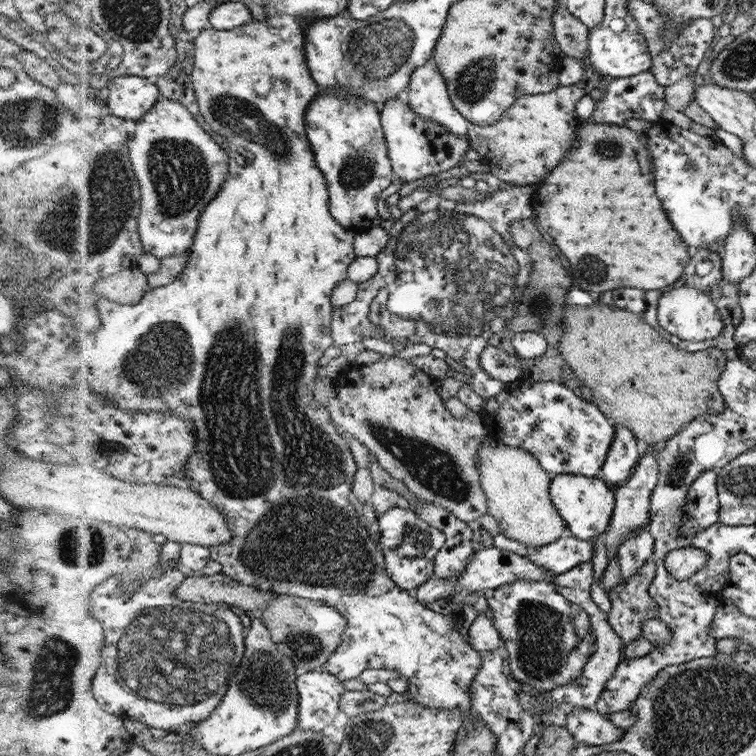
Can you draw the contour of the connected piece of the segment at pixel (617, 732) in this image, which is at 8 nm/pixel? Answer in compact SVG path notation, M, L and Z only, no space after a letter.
M575 709L566 716L565 728L576 741L586 745L601 746L622 739L622 730L605 715L591 709Z

